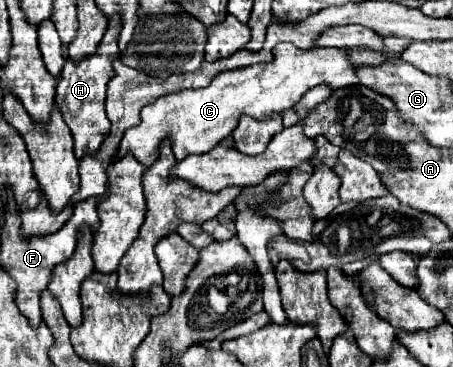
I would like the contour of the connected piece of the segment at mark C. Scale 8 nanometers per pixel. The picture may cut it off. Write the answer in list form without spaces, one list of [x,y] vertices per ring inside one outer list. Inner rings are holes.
[[[385,36],[383,50],[371,50],[365,46],[341,50],[341,48],[297,48],[291,42],[279,42],[273,48],[273,62],[253,64],[237,70],[227,70],[217,74],[207,88],[201,90],[183,90],[177,94],[167,94],[153,104],[141,110],[141,124],[133,126],[123,134],[117,158],[125,156],[133,150],[133,156],[143,166],[153,166],[159,154],[159,144],[163,138],[171,140],[171,148],[175,158],[181,162],[191,154],[205,154],[213,150],[223,138],[227,138],[235,126],[239,116],[245,112],[251,118],[271,118],[273,114],[285,112],[295,106],[301,96],[319,86],[327,84],[331,90],[339,90],[345,86],[357,84],[357,66],[381,66],[393,58],[401,58],[403,50],[411,44],[407,38]]]

